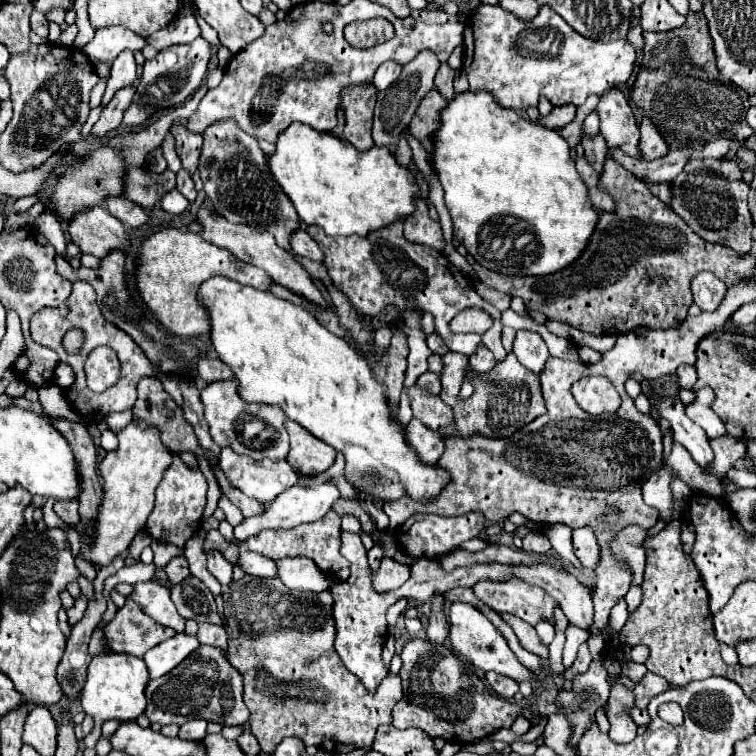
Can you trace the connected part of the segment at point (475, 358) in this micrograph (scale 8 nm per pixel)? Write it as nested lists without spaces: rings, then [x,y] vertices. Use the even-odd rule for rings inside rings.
[[[480,345],[474,355],[469,357],[469,366],[476,373],[491,371],[491,351],[485,345]]]

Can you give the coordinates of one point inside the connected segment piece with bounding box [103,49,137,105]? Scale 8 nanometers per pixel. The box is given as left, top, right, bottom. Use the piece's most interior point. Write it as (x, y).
(124, 72)

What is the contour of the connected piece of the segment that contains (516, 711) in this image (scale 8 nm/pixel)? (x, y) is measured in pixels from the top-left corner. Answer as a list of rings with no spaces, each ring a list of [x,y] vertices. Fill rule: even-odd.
[[[415,637],[403,647],[401,659],[403,667],[399,677],[403,679],[403,699],[393,709],[393,725],[397,729],[421,727],[431,737],[443,737],[465,745],[477,743],[497,729],[509,729],[521,715],[527,721],[533,721],[529,709],[491,695],[491,689],[483,683],[483,673],[465,661],[459,661],[447,647],[435,649],[433,645],[427,645],[427,639]]]

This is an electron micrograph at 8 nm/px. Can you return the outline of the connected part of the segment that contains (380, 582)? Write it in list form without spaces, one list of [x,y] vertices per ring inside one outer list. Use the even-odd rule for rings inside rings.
[[[383,557],[377,573],[371,571],[373,587],[379,593],[391,591],[391,589],[399,589],[409,577],[411,577],[411,567],[405,565],[405,563],[397,563],[397,561],[389,559],[389,557]]]

